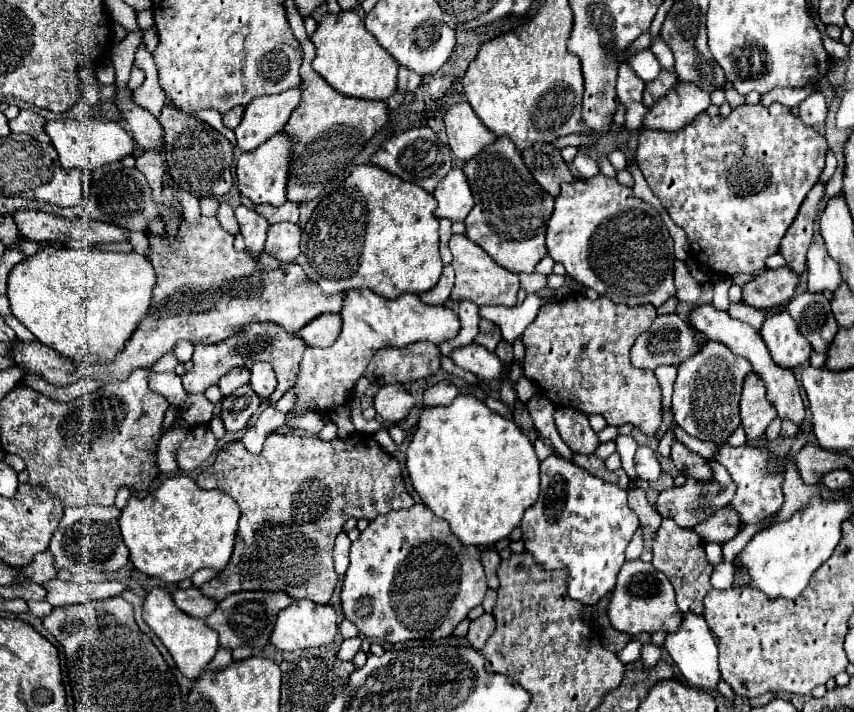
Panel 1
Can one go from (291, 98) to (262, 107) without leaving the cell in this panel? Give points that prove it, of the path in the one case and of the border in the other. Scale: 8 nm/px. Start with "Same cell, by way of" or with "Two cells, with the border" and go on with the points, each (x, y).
Same cell, by way of (276, 100)

